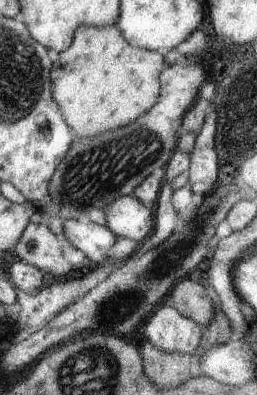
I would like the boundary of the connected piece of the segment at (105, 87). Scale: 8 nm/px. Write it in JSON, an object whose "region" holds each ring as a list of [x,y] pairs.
{"region":[[[116,25],[100,28],[78,26],[73,41],[66,50],[59,52],[58,60],[52,63],[50,71],[51,95],[58,104],[64,122],[76,132],[76,136],[96,136],[106,130],[116,130],[120,126],[132,124],[136,118],[146,114],[160,96],[160,73],[167,67],[165,54],[133,47],[126,42]]]}

